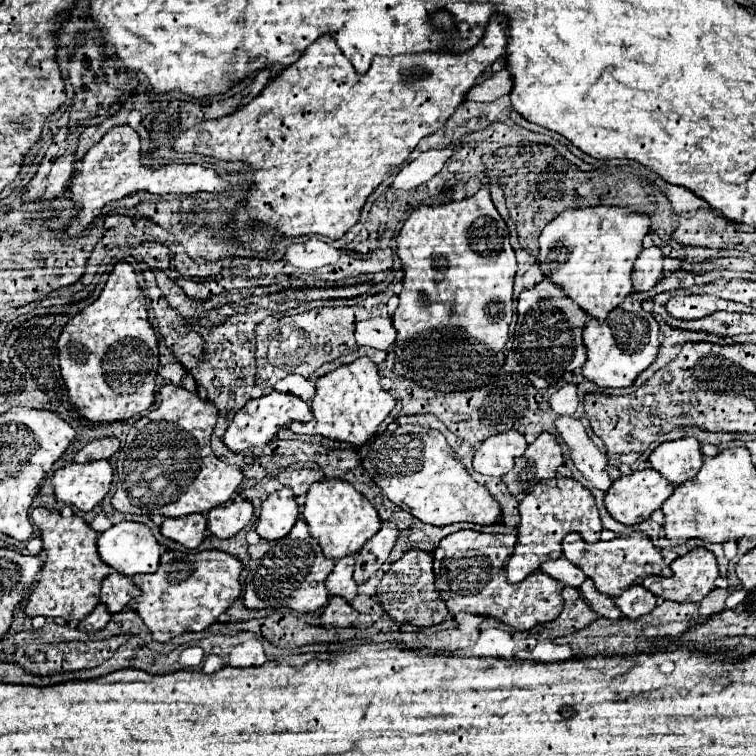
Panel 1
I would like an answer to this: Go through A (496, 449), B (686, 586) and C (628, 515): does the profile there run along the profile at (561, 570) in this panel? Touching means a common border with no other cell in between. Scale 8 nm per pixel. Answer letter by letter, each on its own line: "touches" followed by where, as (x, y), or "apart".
A: apart
B: apart
C: apart

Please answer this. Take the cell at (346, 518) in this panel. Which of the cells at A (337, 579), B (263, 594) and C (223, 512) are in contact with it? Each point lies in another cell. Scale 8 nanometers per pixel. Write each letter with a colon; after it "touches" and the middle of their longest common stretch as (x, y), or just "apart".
A: touches (344, 556)
B: touches (317, 541)
C: apart

